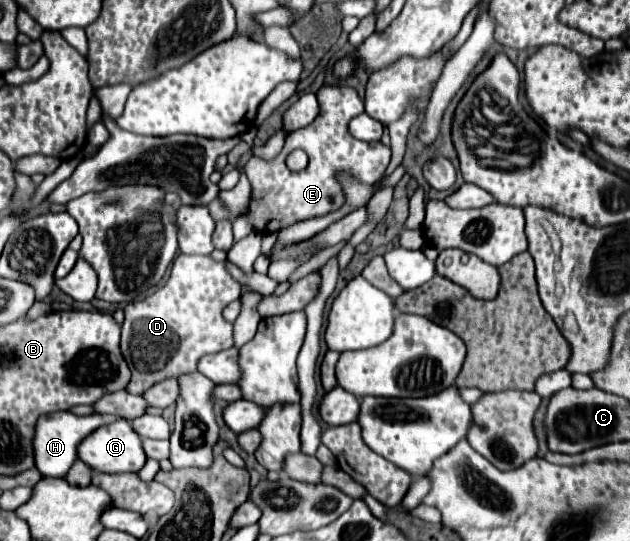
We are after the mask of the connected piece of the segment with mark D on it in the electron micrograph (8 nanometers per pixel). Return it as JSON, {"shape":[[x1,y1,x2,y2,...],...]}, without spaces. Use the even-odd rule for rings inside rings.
{"shape":[[179,255,161,289,123,309,125,321,119,347,131,369,127,391,141,395,161,379,197,371,197,361,203,355,233,347,233,325,223,319,221,311,239,295,241,285,227,273,223,263,211,261,211,257]]}

